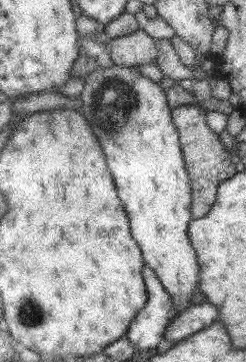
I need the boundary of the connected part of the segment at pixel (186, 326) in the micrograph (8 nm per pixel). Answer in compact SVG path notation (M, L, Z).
M210 303L192 304L177 313L177 316L165 327L163 343L173 345L181 339L208 327L217 321L217 311Z

